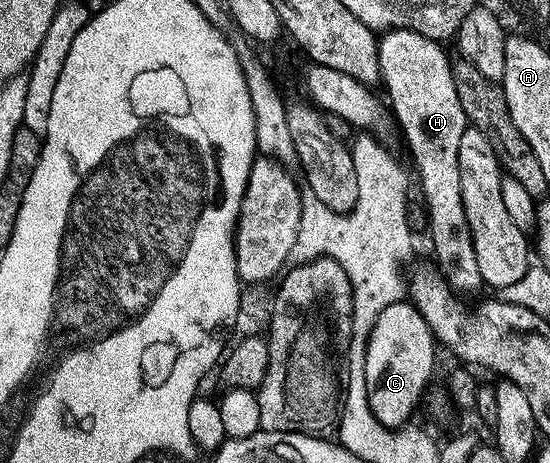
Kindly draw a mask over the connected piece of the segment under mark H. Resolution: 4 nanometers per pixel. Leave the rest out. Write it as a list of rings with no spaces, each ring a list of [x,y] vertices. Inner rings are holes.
[[[396,28],[387,31],[378,41],[378,69],[384,84],[386,80],[386,92],[390,95],[390,98],[388,97],[389,107],[393,111],[394,117],[397,120],[397,126],[400,129],[404,140],[406,136],[406,144],[410,147],[410,156],[414,159],[415,166],[418,167],[418,180],[422,183],[422,196],[426,199],[426,212],[430,215],[430,240],[434,243],[433,263],[436,265],[438,271],[442,273],[442,277],[450,283],[451,289],[453,289],[455,293],[466,294],[462,292],[470,292],[474,287],[479,287],[482,279],[480,270],[476,266],[476,252],[472,246],[470,227],[468,226],[468,220],[464,214],[462,195],[460,194],[460,138],[464,135],[464,130],[468,127],[468,121],[466,118],[466,111],[462,108],[462,99],[456,94],[456,82],[454,81],[454,69],[452,67],[451,59],[446,58],[446,52],[442,48],[445,47],[443,47],[439,41],[428,38],[424,34],[414,32],[410,28]]]

